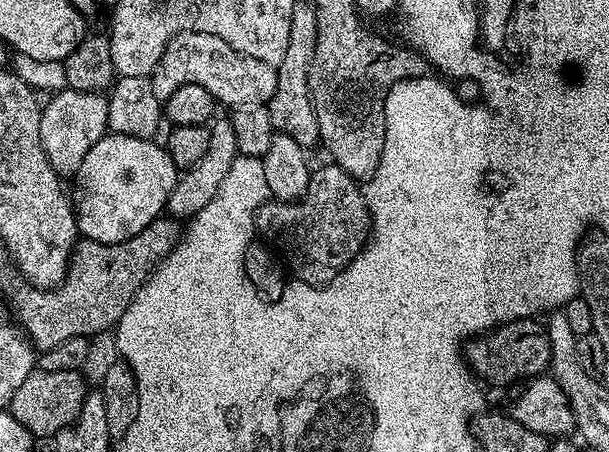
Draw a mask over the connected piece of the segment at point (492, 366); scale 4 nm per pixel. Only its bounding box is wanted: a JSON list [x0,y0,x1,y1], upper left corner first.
[467,318,552,382]

